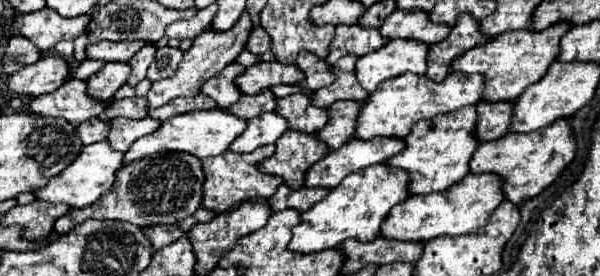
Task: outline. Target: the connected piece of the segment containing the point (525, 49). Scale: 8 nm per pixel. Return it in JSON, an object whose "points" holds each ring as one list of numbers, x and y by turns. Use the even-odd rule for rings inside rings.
{"points":[[560,21,544,31,518,29,518,33,502,33,458,57,458,61,454,61,454,71,486,75,484,101,514,101,526,87,538,83,546,75,546,69,558,59,560,39,570,27,570,21]]}

